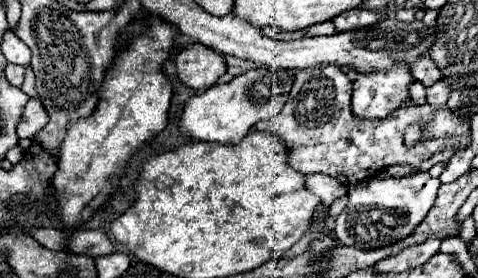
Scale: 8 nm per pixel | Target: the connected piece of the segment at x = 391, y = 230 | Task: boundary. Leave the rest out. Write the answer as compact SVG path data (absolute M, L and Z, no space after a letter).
M417 173L407 179L369 179L349 189L347 211L335 219L335 239L351 247L379 247L395 243L413 233L435 203L441 181L429 173Z

